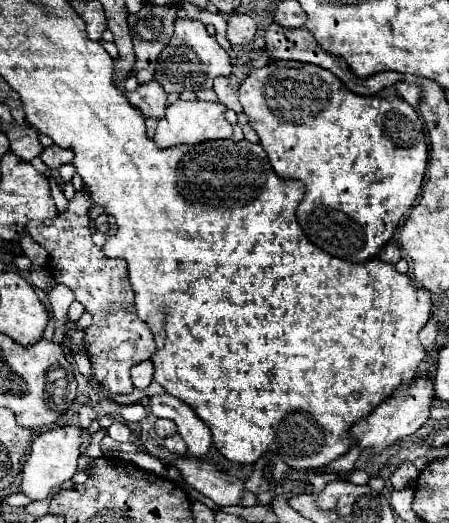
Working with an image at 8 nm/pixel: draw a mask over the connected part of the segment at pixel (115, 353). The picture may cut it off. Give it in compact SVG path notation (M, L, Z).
M77 192L69 202L67 212L53 220L31 220L25 226L43 248L49 252L49 268L55 282L69 286L87 312L93 314L93 324L85 330L87 350L95 366L95 378L113 394L131 394L135 390L129 370L133 364L149 360L155 354L155 340L149 326L137 316L133 302L133 288L127 276L127 264L121 258L107 258L99 246L93 244L93 220L89 216L93 208L89 192Z

